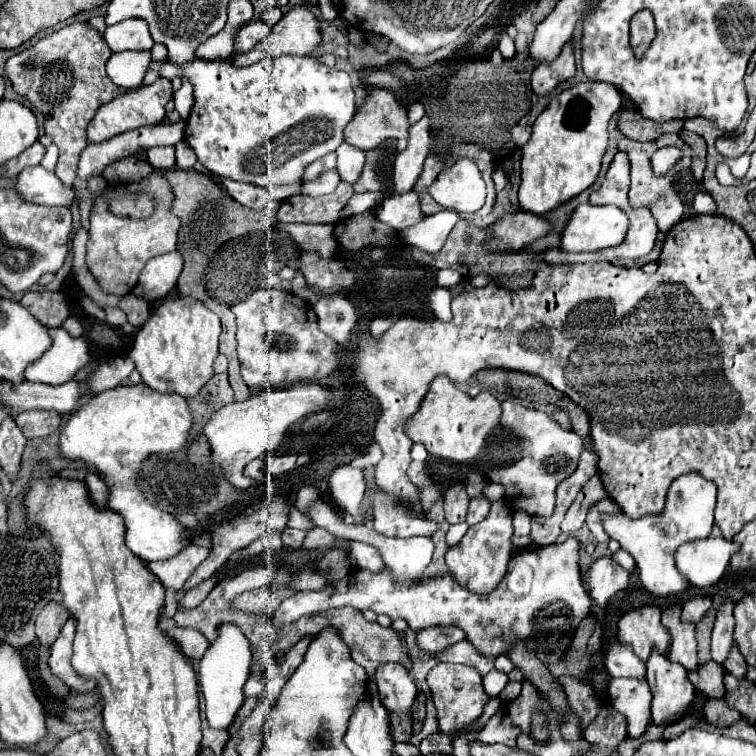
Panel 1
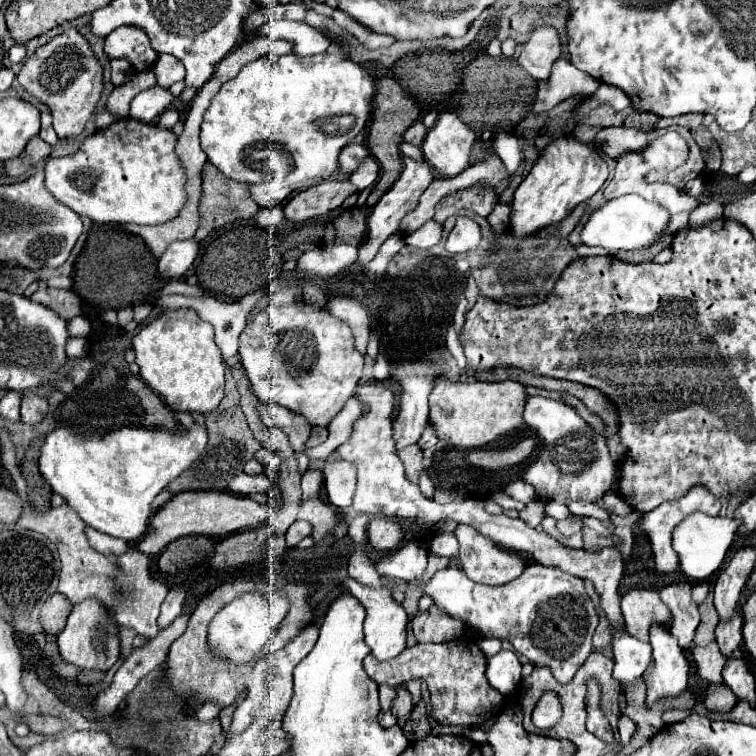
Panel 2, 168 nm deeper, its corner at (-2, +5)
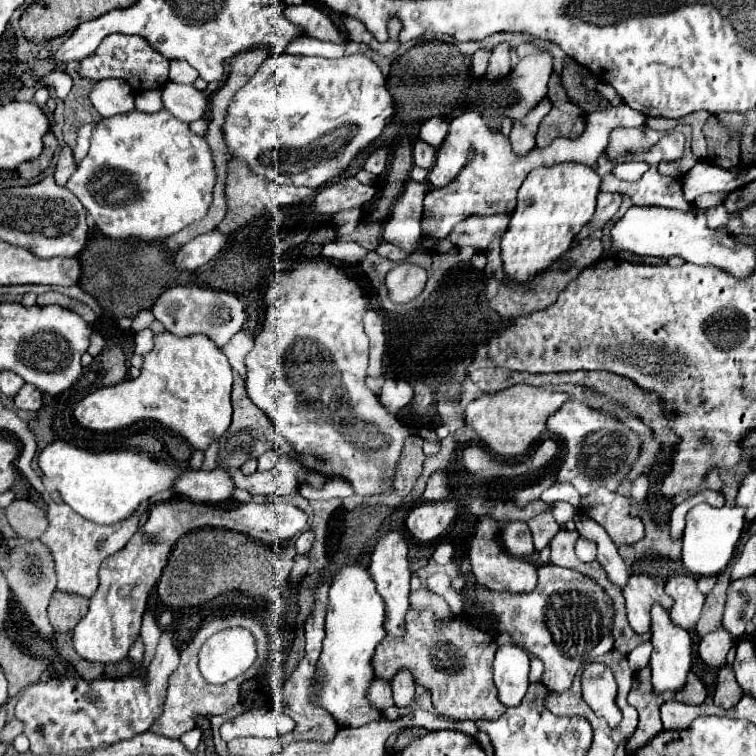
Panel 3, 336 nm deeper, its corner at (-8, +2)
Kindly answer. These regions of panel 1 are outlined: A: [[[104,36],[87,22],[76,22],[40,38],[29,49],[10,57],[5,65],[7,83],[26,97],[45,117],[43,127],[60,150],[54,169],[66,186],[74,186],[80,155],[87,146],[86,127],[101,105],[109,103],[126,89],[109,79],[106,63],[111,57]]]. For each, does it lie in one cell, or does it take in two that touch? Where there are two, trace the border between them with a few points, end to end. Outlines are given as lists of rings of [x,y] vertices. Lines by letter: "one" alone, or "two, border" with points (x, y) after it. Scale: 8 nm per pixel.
A: one

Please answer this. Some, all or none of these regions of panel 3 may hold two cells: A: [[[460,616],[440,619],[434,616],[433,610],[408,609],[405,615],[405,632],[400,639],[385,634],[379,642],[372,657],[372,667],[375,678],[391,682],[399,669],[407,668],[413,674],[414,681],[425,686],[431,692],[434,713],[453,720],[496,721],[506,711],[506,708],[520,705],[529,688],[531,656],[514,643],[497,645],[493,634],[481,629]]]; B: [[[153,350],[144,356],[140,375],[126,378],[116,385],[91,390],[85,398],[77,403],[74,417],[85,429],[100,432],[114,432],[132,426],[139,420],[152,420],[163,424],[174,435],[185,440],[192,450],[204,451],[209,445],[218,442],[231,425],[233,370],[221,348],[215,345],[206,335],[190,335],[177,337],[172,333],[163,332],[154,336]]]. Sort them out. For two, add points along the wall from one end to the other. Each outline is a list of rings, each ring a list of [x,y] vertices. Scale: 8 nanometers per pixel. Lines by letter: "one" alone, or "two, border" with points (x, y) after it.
A: two, border (498, 645), (493, 655), (492, 677), (498, 699), (505, 708)
B: one

